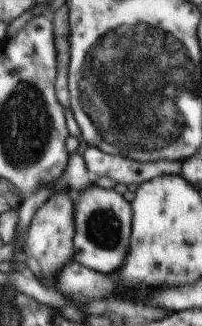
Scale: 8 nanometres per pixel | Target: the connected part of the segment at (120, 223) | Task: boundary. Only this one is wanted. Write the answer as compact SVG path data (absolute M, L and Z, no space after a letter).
M93 181L90 187L83 189L72 198L74 202L73 237L74 260L98 273L114 273L128 254L132 231L132 206L115 189L105 189Z

